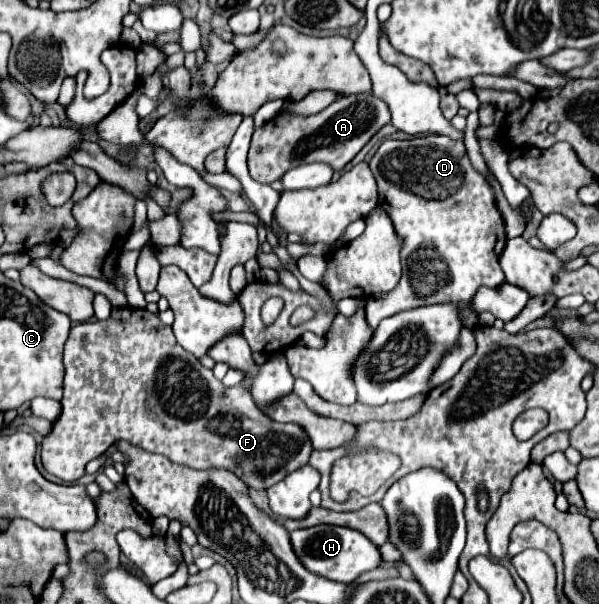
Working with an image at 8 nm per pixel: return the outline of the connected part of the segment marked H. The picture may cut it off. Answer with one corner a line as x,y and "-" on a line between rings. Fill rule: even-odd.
316,525
308,529
296,529
290,533
292,549
296,551
300,563
308,567
314,575
324,579
332,579
338,583
352,583
360,573
376,569
382,561
374,543
370,543
360,531
348,527
334,527
334,525

